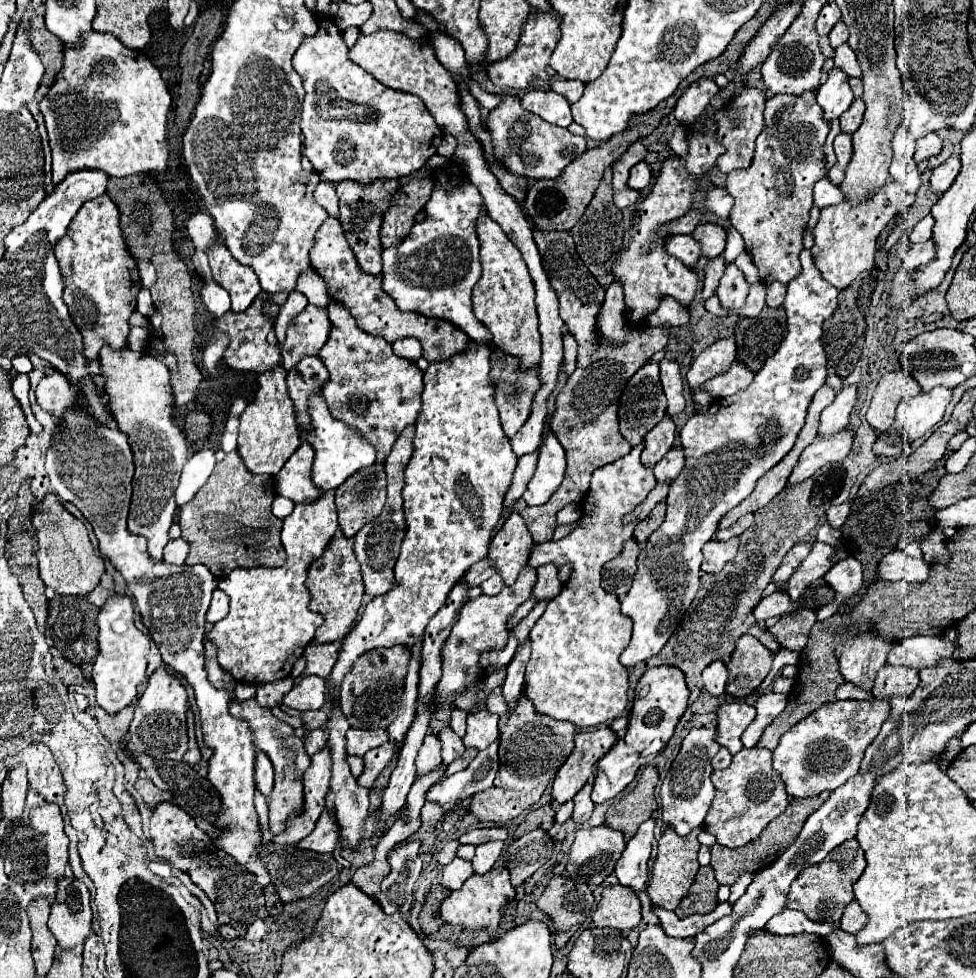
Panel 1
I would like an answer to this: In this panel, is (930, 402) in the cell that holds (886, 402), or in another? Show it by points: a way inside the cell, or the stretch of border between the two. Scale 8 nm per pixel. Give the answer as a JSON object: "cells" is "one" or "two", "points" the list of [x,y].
{"cells":"two","points":[[878,433],[887,431],[892,426],[898,403],[902,399],[915,397],[922,392]]}

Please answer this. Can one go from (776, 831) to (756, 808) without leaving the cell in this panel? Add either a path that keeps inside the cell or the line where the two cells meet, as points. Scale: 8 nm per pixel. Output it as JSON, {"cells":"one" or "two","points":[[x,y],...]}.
{"cells":"two","points":[[717,844],[736,848],[754,841],[772,822],[772,819],[775,819],[782,811],[786,810],[786,807],[790,804],[790,799]]}

